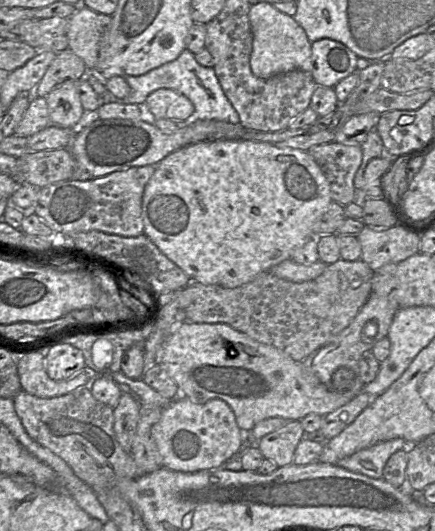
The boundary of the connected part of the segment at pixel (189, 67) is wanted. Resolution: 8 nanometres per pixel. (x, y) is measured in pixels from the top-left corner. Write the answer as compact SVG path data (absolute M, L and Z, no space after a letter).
M184 49L177 59L165 63L144 75L140 76L123 76L130 85L130 93L125 98L117 98L106 88L106 80L99 71L87 71L86 78L93 88L99 105L115 102L120 104L137 104L143 105L147 97L157 89L168 88L186 96L194 105L194 117L200 120L216 120L231 124L240 122L239 115L226 98L218 82L213 68L204 67L198 64L194 54L188 49Z

